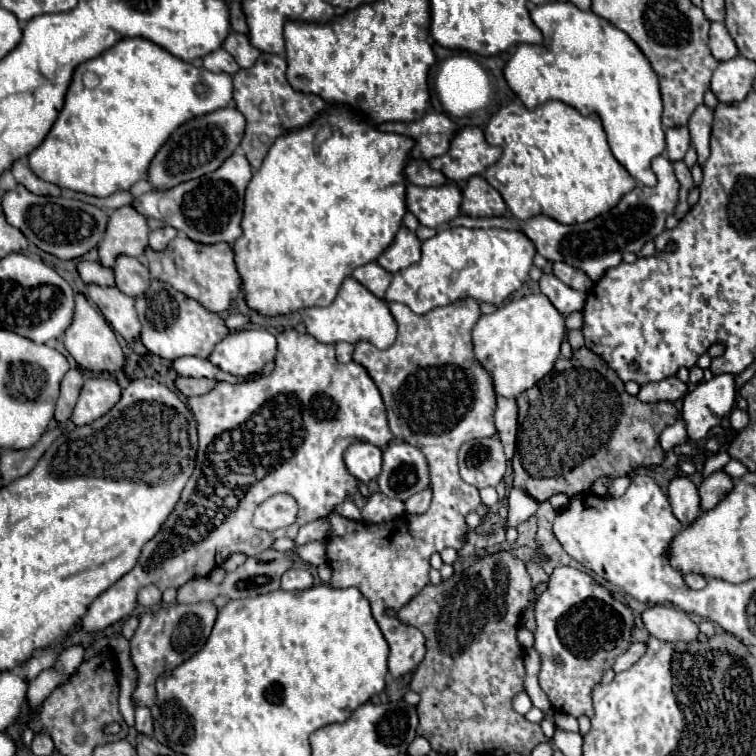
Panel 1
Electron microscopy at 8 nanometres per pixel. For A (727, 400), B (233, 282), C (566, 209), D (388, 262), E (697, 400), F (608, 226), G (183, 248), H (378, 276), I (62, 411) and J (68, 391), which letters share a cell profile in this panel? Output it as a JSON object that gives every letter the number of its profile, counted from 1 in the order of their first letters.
{"A":1,"B":2,"C":3,"D":4,"E":1,"F":5,"G":2,"H":6,"I":7,"J":7}

